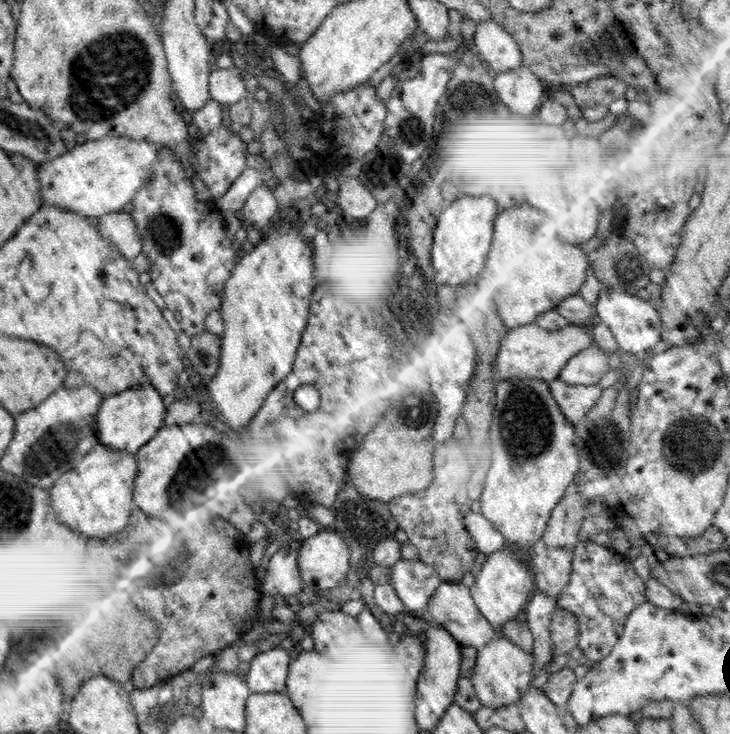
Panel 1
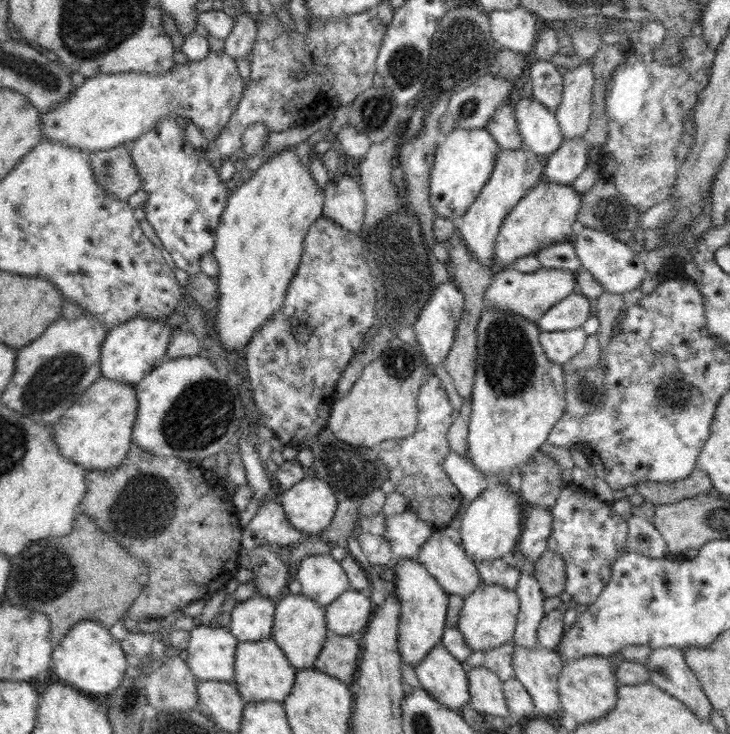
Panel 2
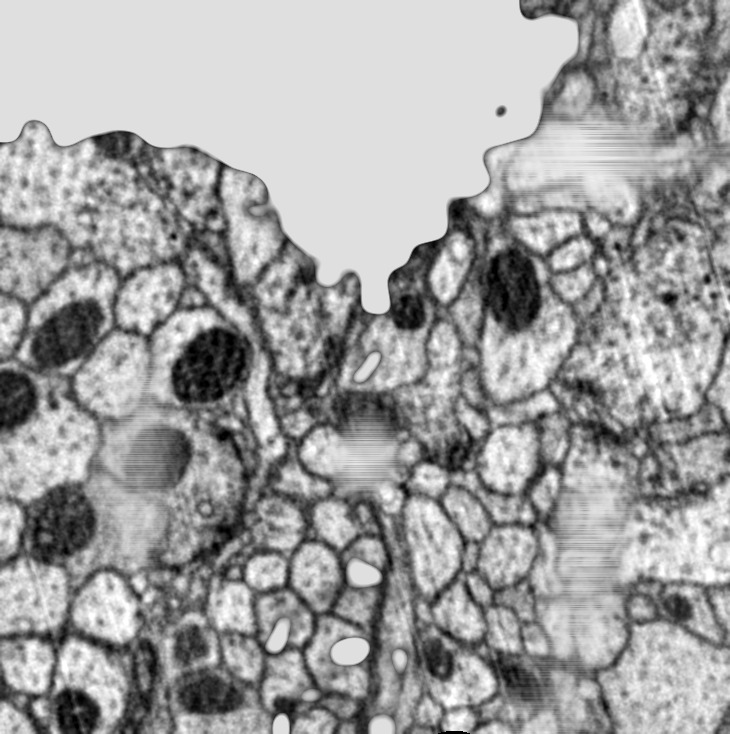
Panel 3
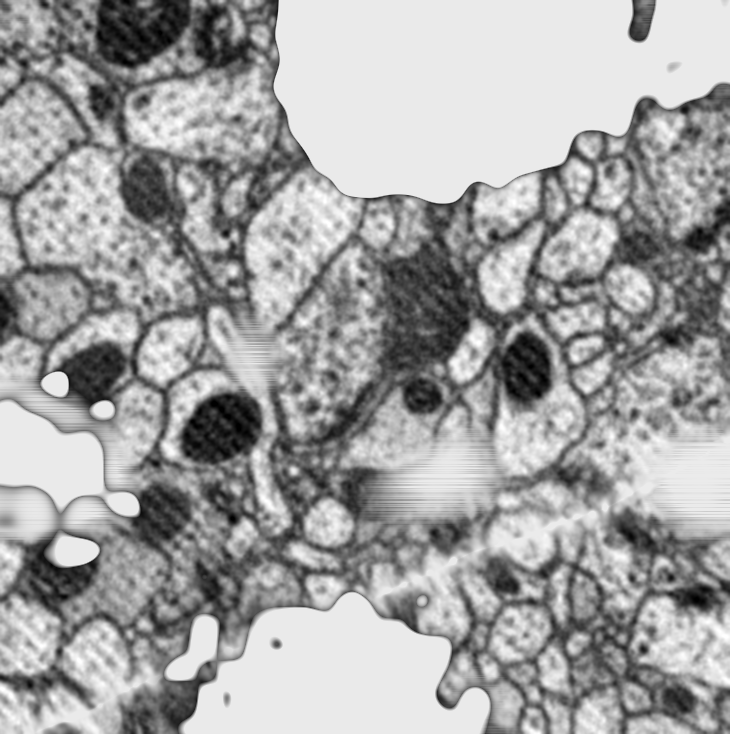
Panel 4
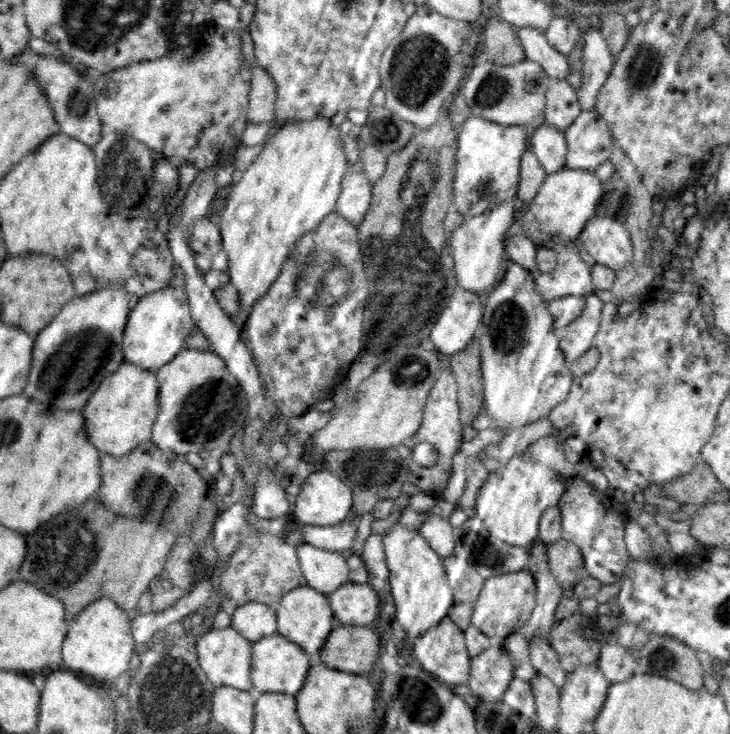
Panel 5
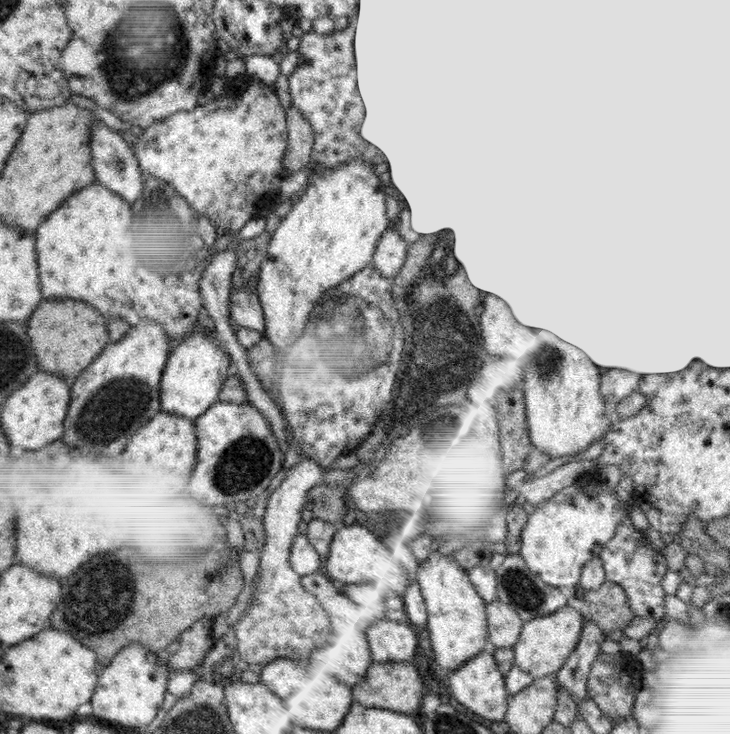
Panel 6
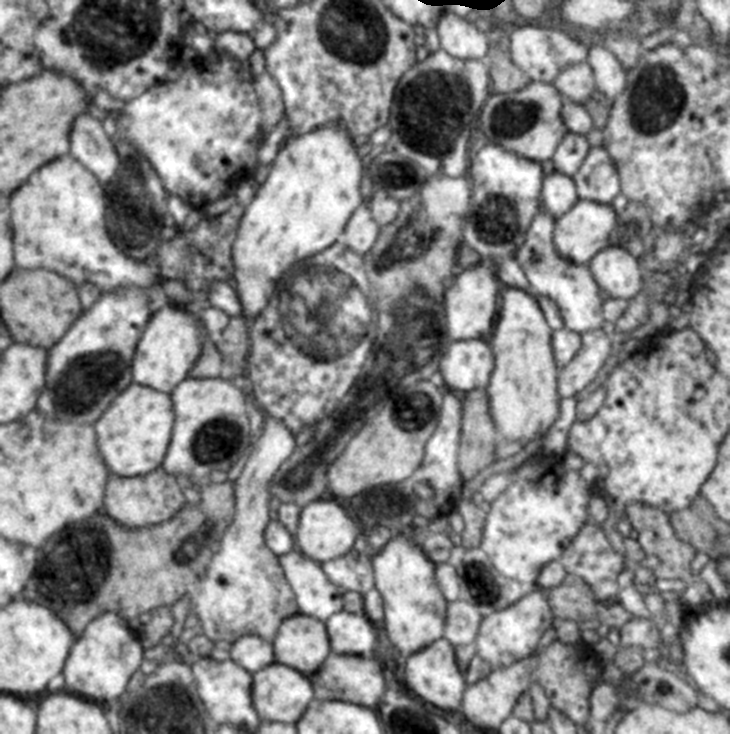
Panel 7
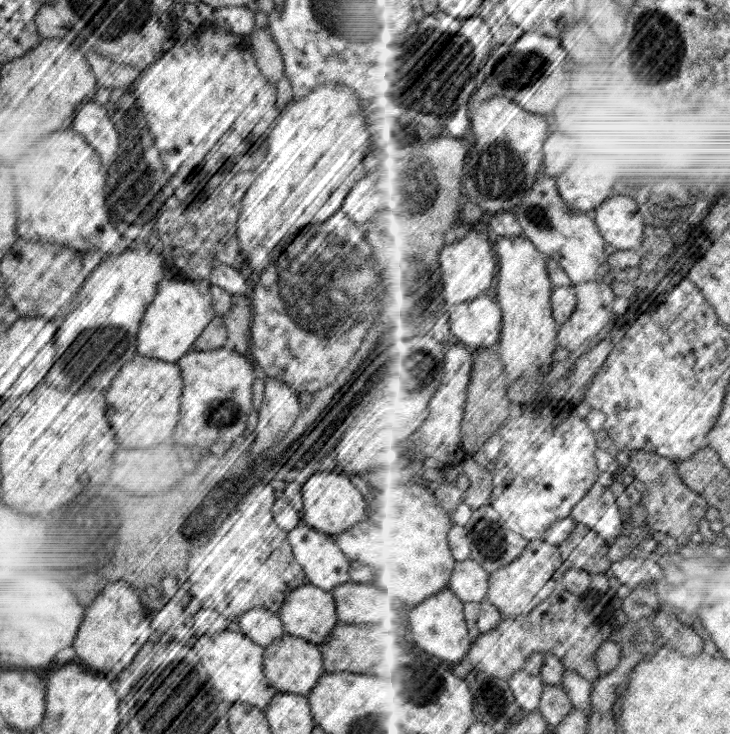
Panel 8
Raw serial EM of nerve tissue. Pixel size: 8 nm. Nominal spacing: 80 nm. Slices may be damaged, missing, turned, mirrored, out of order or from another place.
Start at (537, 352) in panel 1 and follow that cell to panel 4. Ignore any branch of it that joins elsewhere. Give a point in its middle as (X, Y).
(569, 322)

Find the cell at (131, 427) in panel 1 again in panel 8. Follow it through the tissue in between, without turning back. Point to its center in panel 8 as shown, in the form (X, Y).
(182, 309)

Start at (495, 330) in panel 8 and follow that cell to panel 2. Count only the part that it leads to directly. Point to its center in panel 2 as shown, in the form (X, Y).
(436, 327)

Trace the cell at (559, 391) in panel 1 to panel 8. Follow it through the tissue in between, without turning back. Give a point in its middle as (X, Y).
(595, 300)

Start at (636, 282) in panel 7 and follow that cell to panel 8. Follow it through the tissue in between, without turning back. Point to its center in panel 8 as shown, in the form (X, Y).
(617, 219)

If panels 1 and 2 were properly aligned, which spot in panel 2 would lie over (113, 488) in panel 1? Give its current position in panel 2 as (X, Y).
(107, 426)

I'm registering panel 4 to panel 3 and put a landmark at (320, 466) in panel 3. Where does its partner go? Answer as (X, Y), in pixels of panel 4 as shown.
(317, 539)

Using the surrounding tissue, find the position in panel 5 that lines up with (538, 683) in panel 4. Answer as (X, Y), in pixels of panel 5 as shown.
(521, 657)

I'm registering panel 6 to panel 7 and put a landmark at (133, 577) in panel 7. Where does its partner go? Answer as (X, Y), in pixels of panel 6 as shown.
(165, 600)

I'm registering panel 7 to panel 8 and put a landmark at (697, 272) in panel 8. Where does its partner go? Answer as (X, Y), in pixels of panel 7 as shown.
(697, 320)

